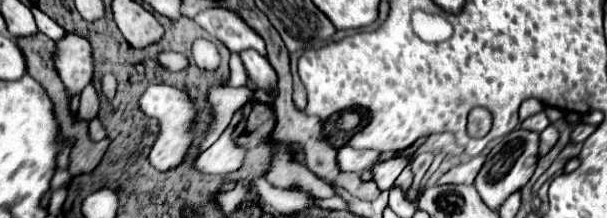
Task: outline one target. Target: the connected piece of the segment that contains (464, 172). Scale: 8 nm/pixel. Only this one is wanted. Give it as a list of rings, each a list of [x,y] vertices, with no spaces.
[[[481,154],[481,156],[475,156],[473,160],[469,160],[467,164],[459,164],[451,172],[447,172],[439,180],[439,184],[473,184],[475,182],[475,174],[479,174],[479,170],[483,168],[485,160],[487,160],[487,156]]]

